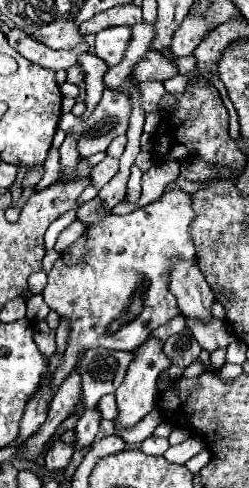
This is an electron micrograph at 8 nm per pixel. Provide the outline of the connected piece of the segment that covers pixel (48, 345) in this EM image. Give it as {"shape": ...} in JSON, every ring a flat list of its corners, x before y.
{"shape":[[46,323,38,325,38,329,36,329,36,333,34,333,34,343,36,343,36,347,40,349,40,353,42,353,46,359,50,359,50,357,54,355,54,351,56,351,54,331,50,331]]}

